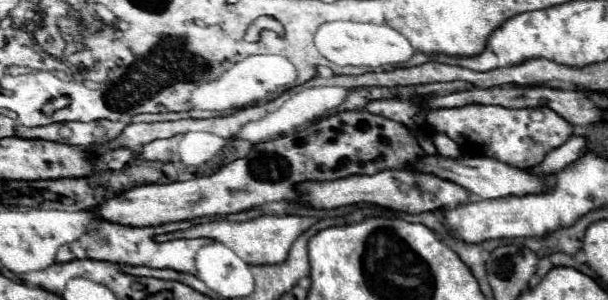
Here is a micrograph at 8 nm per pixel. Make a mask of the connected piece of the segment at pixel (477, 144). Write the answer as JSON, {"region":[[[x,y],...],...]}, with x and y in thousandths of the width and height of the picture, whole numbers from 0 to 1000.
{"region":[[[762,350],[762,357],[745,357],[745,363],[719,363],[706,370],[699,390],[699,410],[709,417],[719,443],[732,443],[742,457],[765,517],[794,517],[794,523],[811,523],[824,543],[834,543],[850,563],[867,563],[893,537],[893,523],[906,503],[923,490],[939,450],[942,423],[933,410],[926,390],[919,390],[913,370],[903,370],[903,357],[880,357],[880,363],[834,363],[834,357],[814,357],[814,350]]]}

